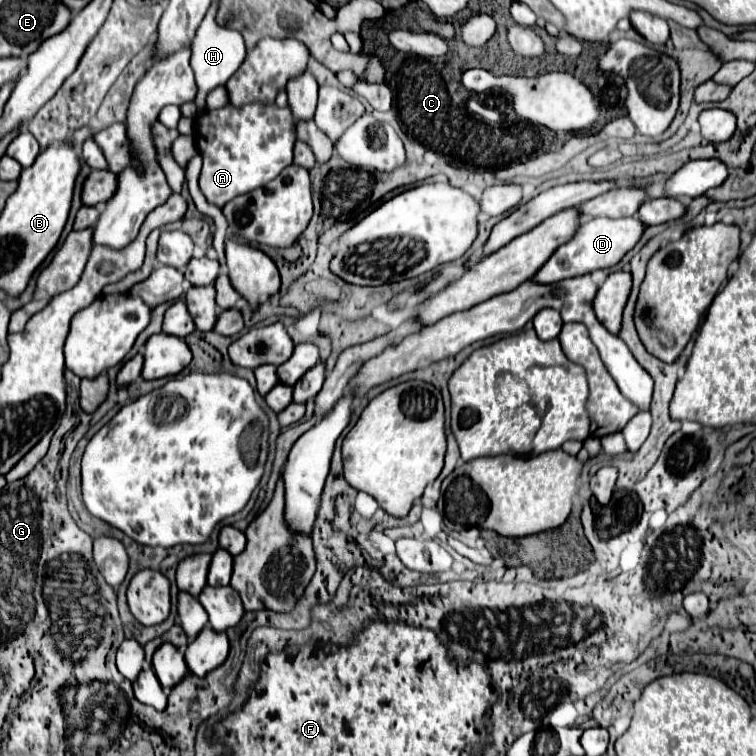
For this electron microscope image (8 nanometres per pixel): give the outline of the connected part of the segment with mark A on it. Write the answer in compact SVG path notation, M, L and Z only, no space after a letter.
M250 103L240 109L226 105L224 109L204 111L194 125L196 147L204 159L200 173L200 191L206 201L224 207L238 195L250 189L264 187L284 167L292 163L292 149L296 141L294 117L290 109L278 109L272 105Z

